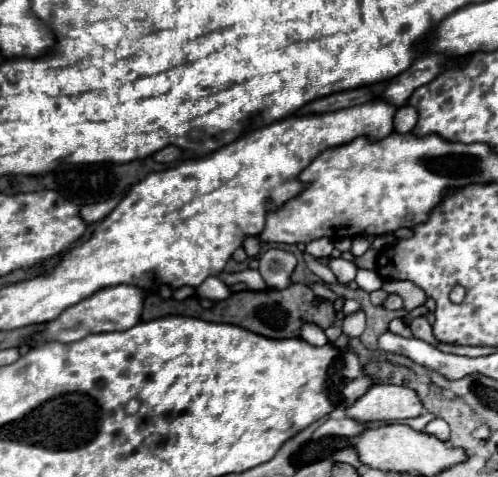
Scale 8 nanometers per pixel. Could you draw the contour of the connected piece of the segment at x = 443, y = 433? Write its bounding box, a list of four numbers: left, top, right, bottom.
[428,418,450,440]

